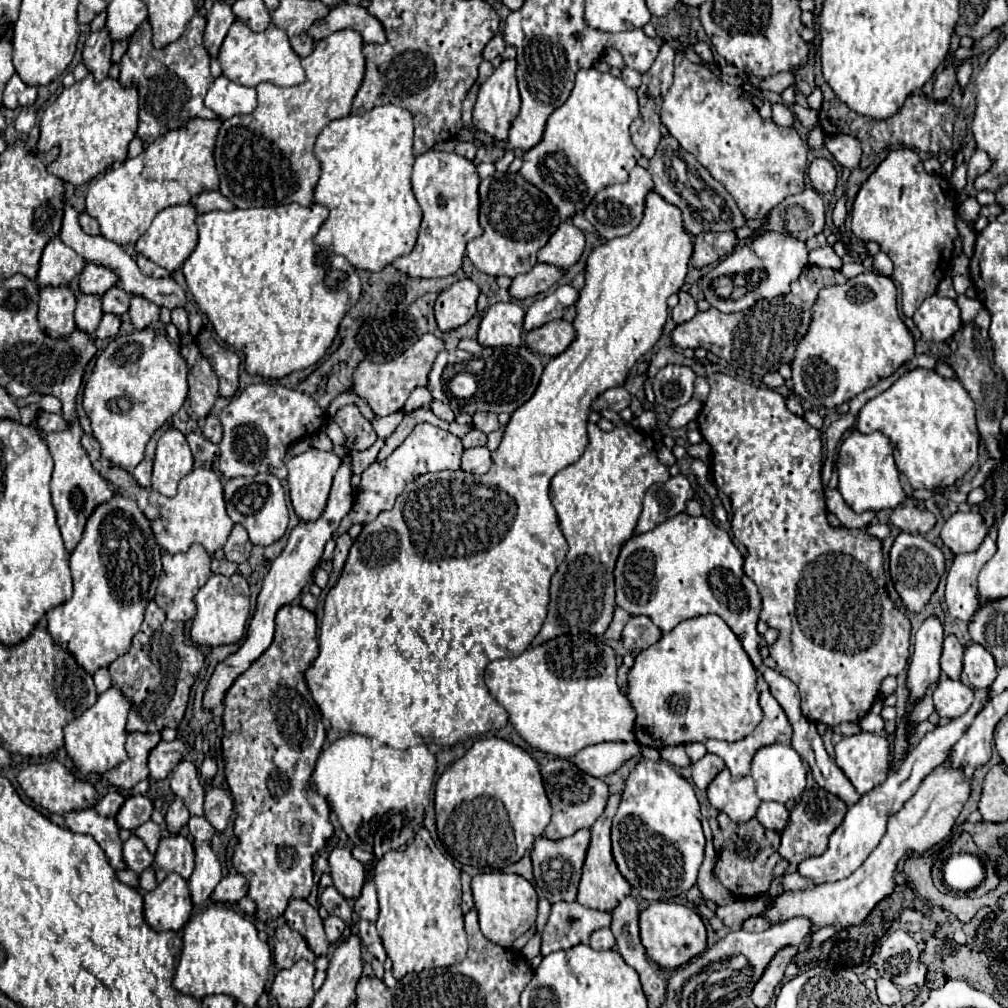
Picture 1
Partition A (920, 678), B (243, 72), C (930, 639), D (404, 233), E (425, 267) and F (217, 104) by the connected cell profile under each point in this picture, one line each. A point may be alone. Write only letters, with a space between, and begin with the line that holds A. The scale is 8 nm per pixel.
A C
B
D
E
F

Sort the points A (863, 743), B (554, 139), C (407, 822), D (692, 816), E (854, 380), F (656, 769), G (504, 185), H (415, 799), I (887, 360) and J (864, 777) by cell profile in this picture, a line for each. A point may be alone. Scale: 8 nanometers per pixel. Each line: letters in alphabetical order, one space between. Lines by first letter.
A J
B
C H
D F
E I
G

